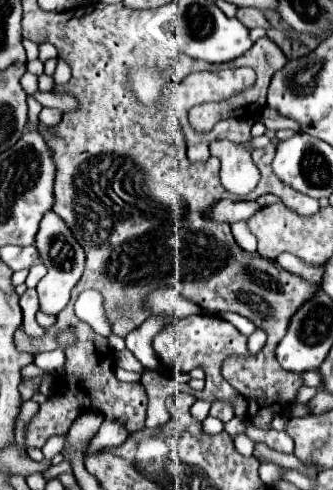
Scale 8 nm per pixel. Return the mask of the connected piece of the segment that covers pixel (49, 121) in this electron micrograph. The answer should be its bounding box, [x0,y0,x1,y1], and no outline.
[39,107,61,127]

